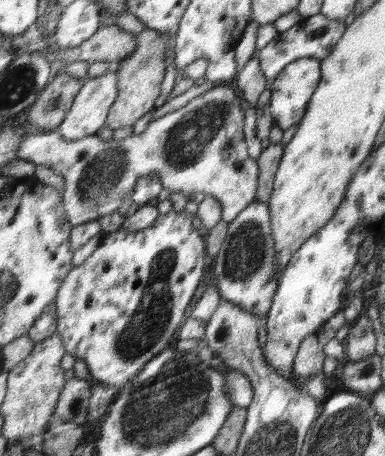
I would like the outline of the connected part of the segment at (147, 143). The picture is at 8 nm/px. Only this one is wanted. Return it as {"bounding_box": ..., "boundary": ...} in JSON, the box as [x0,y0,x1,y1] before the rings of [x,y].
{"bounding_box":[17,85,260,227],"boundary":[[[217,85],[192,99],[184,107],[154,120],[142,134],[131,135],[122,141],[115,136],[104,140],[97,134],[81,140],[69,140],[58,129],[40,131],[22,140],[17,155],[20,155],[20,160],[32,161],[38,166],[50,166],[58,175],[66,178],[64,207],[69,209],[70,221],[74,227],[118,212],[122,204],[137,191],[138,182],[152,174],[160,176],[165,188],[172,192],[179,191],[189,197],[199,192],[214,196],[221,203],[221,220],[228,224],[257,199],[257,187],[260,183],[260,167],[248,155],[242,127],[244,111],[240,109],[236,91],[232,87]]]}

